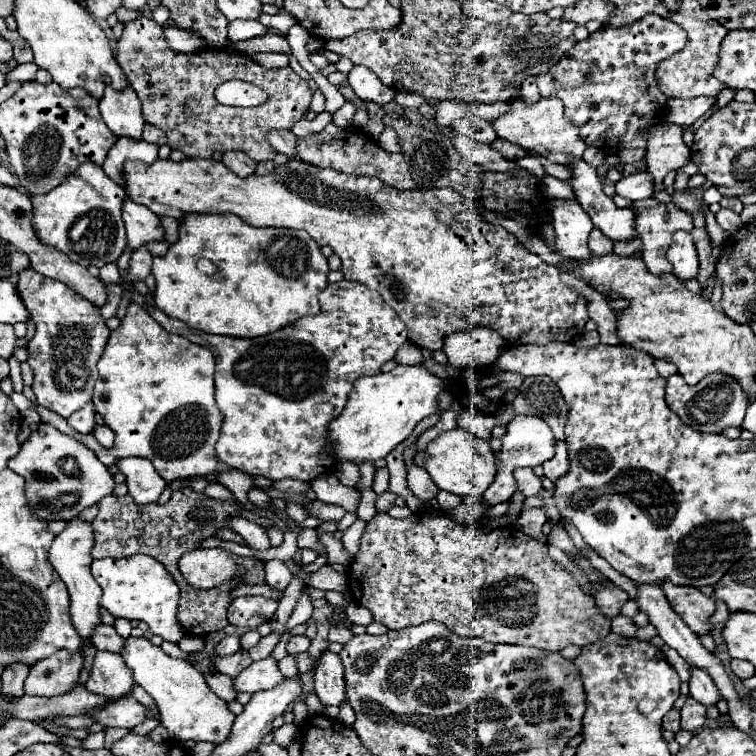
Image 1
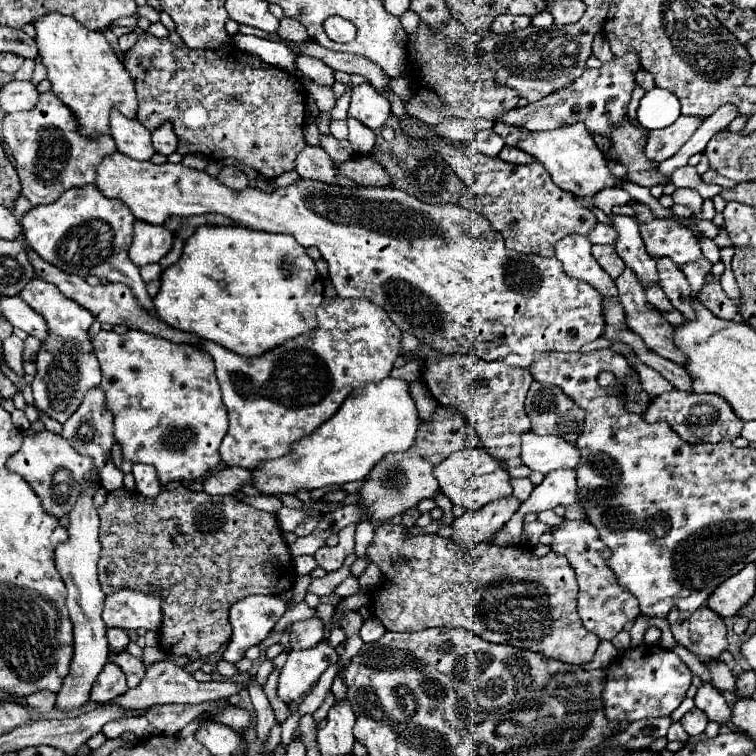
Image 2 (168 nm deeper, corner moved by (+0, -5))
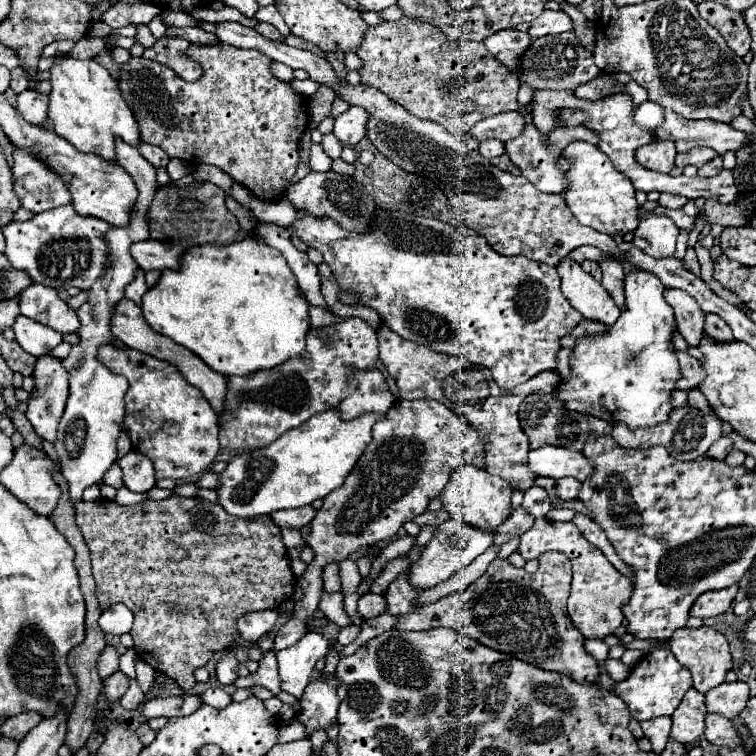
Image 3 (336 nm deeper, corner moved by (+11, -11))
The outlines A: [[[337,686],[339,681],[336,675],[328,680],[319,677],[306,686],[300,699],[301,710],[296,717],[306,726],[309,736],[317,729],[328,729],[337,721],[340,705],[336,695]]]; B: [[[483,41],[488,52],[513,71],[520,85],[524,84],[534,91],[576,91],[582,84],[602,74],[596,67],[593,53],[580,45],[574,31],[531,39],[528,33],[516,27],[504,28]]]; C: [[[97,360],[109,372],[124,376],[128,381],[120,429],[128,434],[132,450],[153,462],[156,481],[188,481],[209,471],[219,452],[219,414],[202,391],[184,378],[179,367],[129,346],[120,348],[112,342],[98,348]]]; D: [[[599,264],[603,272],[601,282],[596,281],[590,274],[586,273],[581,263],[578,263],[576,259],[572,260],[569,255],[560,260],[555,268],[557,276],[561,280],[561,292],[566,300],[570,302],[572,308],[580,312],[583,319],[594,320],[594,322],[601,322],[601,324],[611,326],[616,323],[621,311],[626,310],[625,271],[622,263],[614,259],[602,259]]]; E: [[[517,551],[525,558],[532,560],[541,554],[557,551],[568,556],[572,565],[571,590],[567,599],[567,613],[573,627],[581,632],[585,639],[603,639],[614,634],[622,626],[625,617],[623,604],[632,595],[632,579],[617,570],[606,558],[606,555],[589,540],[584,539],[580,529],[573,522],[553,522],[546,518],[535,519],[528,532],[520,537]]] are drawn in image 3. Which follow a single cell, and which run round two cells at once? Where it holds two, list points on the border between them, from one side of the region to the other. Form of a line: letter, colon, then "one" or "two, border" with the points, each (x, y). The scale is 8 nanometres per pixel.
A: one
B: two, border (532, 39), (521, 54), (518, 67), (513, 71)
C: one
D: two, border (601, 282), (601, 285), (620, 311)
E: one

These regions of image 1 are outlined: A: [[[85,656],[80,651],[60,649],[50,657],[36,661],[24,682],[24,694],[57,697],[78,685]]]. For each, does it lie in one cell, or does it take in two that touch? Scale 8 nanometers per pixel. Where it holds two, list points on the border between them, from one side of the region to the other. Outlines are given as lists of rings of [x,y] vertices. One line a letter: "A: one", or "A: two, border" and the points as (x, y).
A: one

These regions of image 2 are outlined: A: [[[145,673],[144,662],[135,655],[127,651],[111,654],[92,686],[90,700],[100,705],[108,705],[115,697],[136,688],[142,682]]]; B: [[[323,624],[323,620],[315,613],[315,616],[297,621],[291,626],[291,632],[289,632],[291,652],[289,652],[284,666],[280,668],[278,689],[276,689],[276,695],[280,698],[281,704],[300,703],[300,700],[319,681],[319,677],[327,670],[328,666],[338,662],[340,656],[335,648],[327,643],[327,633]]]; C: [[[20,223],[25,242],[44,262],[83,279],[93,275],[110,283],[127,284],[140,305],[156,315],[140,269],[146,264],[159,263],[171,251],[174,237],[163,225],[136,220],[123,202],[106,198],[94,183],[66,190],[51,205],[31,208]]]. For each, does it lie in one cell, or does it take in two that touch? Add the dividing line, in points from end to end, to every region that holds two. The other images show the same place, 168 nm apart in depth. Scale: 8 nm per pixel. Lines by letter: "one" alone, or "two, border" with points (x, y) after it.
A: two, border (109, 661), (115, 663), (122, 670), (129, 689)
B: two, border (325, 639), (309, 648), (291, 649)
C: two, border (137, 220), (133, 224), (132, 242), (127, 253), (130, 259), (140, 268)

